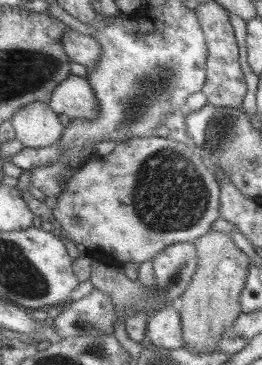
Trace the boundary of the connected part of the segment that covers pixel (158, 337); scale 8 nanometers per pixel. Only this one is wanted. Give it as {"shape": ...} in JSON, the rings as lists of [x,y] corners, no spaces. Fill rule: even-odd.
{"shape":[[[166,305],[157,310],[156,314],[147,318],[145,340],[167,349],[184,346],[181,337],[181,320],[178,308]]]}

